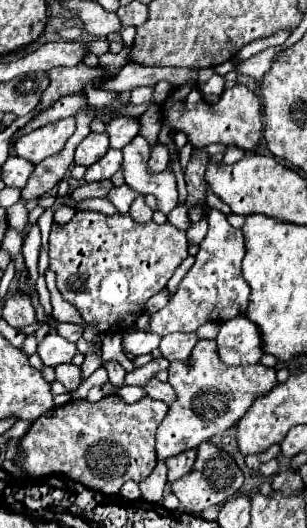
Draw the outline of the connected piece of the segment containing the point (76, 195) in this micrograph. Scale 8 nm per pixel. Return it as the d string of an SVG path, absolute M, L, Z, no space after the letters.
M110 180L82 184L82 186L78 186L76 190L70 192L70 202L66 206L74 208L80 200L86 200L86 198L106 198L106 194L108 194L110 188L112 188L112 182Z

